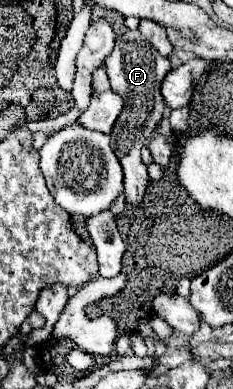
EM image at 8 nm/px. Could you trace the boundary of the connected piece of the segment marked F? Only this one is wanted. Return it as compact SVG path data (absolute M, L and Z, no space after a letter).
M129 30L117 38L115 48L105 58L103 68L107 70L113 92L119 92L119 96L123 96L123 110L111 130L111 148L115 148L115 156L119 158L123 168L127 204L139 206L149 182L147 166L141 162L139 150L143 148L147 138L151 138L151 134L155 132L155 126L163 118L165 100L161 96L161 82L171 70L171 62L159 56L159 52L155 52L155 48L151 48L151 44L147 44L147 40L139 36L139 30Z

